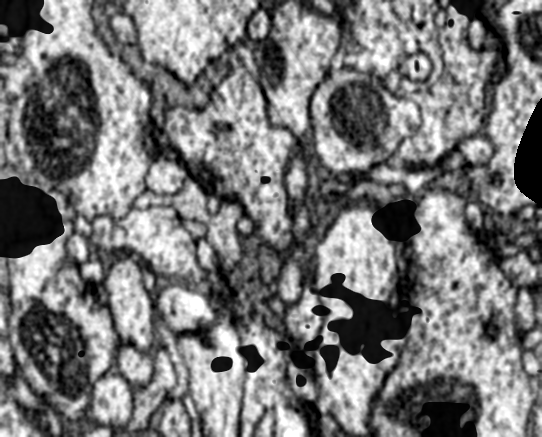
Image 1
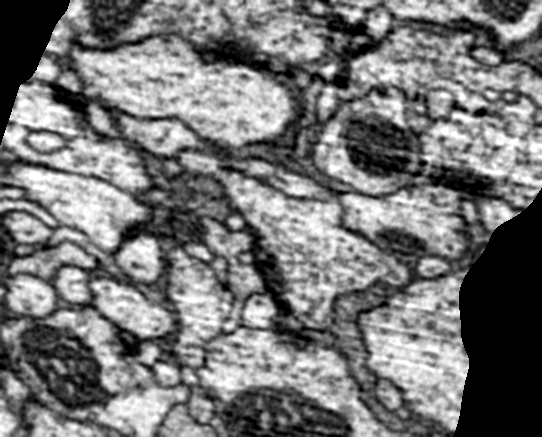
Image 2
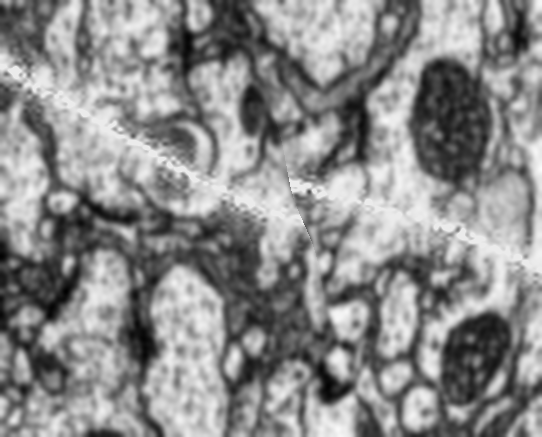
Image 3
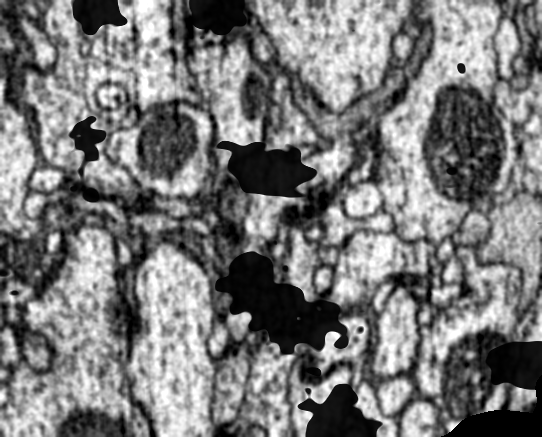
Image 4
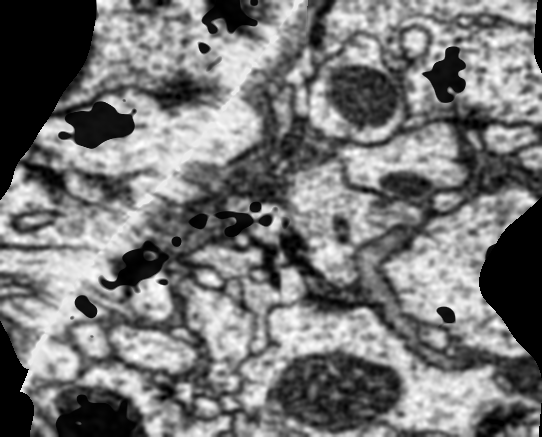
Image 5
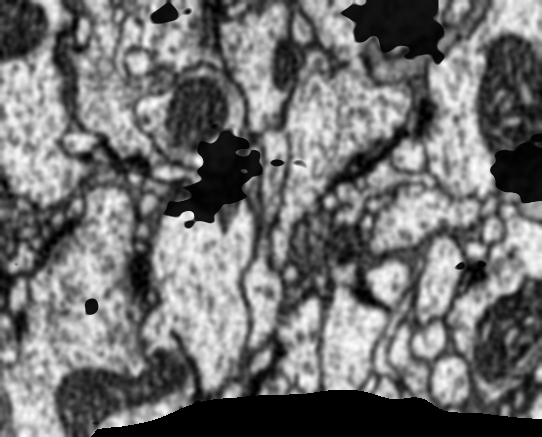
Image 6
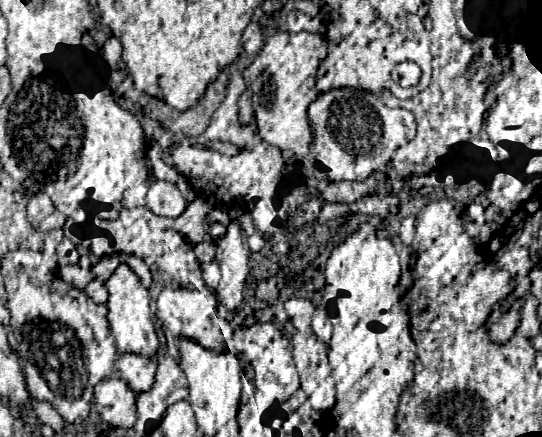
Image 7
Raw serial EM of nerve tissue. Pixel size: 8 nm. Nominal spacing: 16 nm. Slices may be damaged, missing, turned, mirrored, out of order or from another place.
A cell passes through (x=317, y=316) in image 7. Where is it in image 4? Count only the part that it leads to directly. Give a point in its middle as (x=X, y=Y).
(x=219, y=343)

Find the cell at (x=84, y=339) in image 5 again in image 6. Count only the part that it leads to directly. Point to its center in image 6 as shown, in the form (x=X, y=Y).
(x=428, y=344)

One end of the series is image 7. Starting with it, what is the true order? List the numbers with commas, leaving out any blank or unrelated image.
7, 4, 3, 5, 1, 2, 6

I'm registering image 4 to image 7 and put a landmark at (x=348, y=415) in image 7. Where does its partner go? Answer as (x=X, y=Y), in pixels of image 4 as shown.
(x=199, y=431)

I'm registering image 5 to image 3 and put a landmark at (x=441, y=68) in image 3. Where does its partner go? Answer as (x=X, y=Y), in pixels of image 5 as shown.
(x=390, y=386)

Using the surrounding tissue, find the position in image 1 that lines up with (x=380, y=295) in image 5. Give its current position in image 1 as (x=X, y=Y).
(x=161, y=84)

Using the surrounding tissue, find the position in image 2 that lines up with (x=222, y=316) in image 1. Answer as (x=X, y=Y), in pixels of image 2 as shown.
(x=143, y=216)

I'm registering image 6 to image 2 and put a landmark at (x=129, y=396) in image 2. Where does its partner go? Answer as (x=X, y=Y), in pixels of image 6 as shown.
(x=523, y=260)

